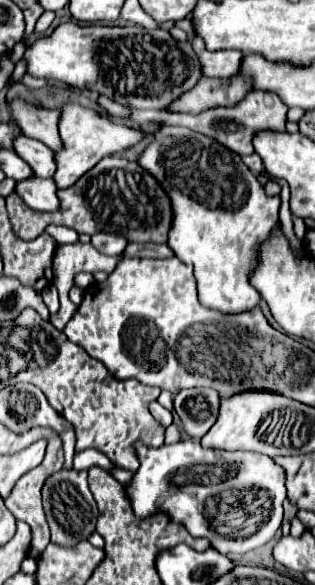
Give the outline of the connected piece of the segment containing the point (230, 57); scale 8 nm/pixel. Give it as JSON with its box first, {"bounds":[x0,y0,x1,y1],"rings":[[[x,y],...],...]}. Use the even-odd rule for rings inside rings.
{"bounds":[175,20,244,78],"rings":[[[178,20],[175,24],[178,28],[182,28],[190,40],[192,40],[192,46],[202,62],[202,68],[204,68],[204,76],[210,76],[210,78],[230,78],[230,76],[236,76],[240,72],[240,64],[242,64],[242,58],[244,58],[244,52],[240,50],[218,50],[218,52],[208,52],[202,38],[194,36],[194,28],[190,24],[190,20]]]}

